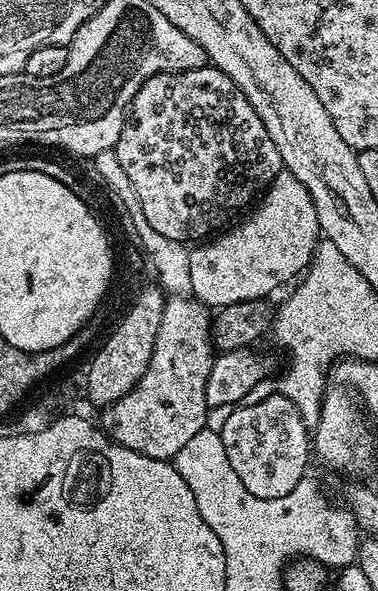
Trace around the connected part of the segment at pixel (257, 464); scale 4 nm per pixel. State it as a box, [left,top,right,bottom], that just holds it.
[219,393,310,497]

